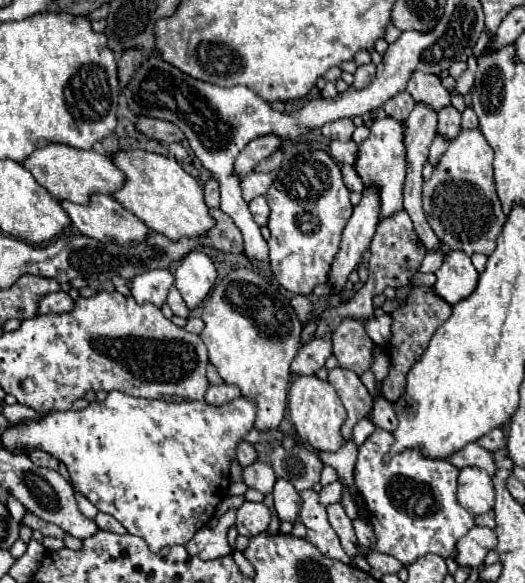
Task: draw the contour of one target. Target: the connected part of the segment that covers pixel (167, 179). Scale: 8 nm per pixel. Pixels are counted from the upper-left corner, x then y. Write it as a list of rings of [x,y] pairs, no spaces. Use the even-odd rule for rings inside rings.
[[[142,149],[136,151],[116,151],[110,155],[112,163],[124,173],[126,181],[120,189],[112,193],[112,197],[132,211],[140,221],[146,223],[148,229],[166,235],[168,239],[178,241],[180,237],[192,237],[206,233],[214,219],[208,215],[208,207],[204,203],[202,187],[194,177],[190,177],[176,159],[168,159],[158,153],[148,153]]]

